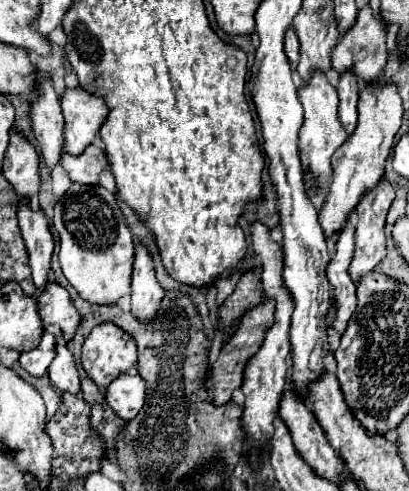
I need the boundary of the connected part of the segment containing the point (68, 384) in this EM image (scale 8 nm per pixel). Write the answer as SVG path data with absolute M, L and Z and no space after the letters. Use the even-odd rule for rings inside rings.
M63 335L57 337L57 357L49 365L49 377L59 393L63 393L63 391L77 393L79 391L79 375L75 369L75 359L73 359L73 353L69 351L69 343L65 341Z

